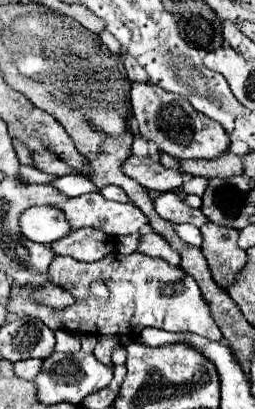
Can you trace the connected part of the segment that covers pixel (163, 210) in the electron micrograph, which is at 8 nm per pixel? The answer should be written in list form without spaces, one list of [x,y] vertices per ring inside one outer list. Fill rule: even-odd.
[[[164,193],[152,199],[156,213],[170,223],[192,223],[202,227],[208,223],[208,217],[200,209],[192,209],[184,203],[184,199],[176,193]]]

